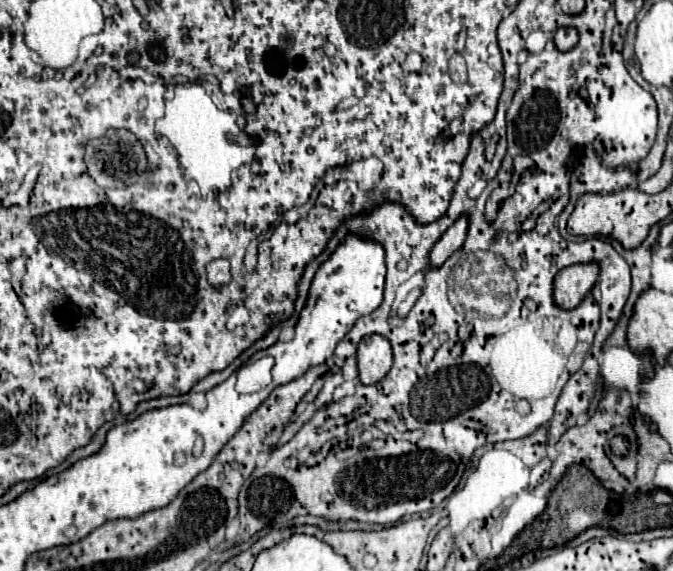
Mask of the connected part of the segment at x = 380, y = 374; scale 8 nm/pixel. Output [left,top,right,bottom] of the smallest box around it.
[358,336,392,384]

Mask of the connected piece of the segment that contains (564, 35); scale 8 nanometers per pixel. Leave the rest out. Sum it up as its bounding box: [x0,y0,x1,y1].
[554,28,578,52]

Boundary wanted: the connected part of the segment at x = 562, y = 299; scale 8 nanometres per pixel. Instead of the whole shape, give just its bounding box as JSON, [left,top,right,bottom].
[554,262,598,310]

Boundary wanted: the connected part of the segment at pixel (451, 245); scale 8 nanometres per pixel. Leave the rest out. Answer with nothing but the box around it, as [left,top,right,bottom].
[430,216,468,266]

